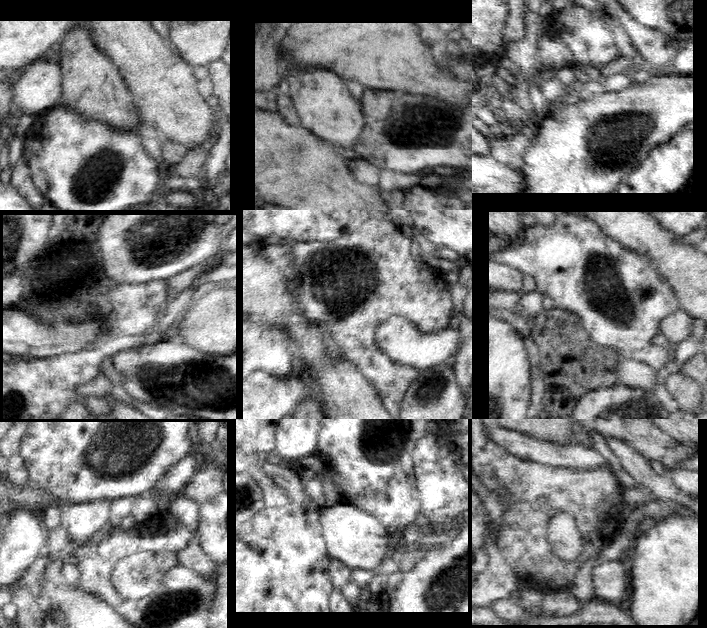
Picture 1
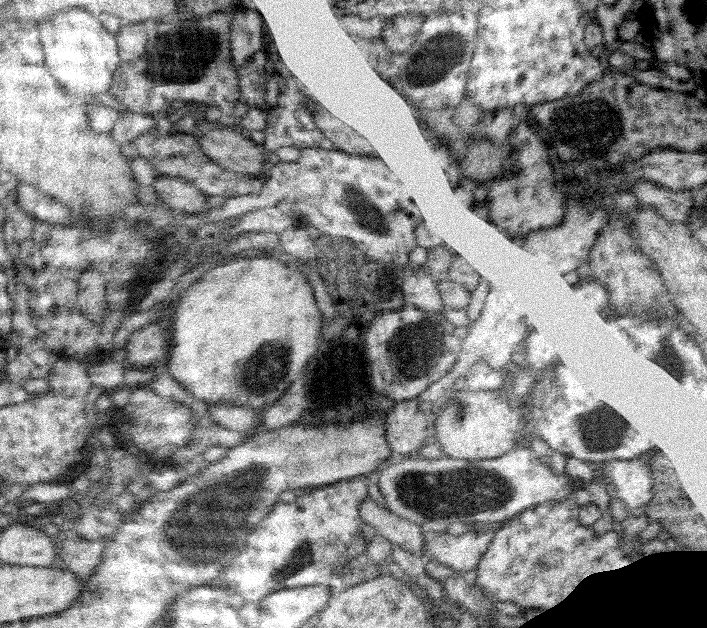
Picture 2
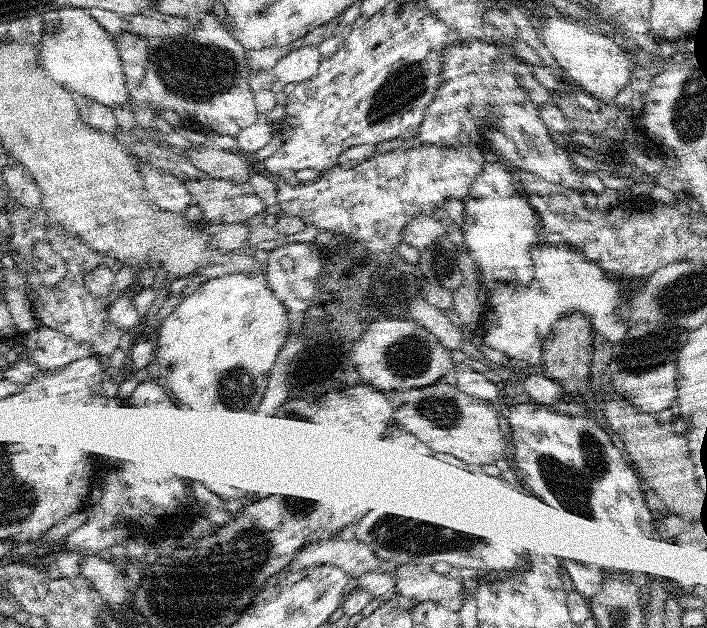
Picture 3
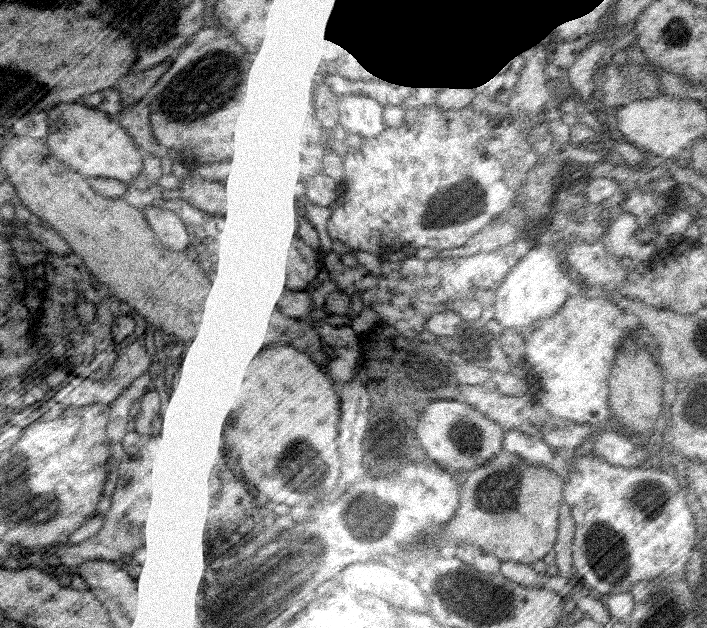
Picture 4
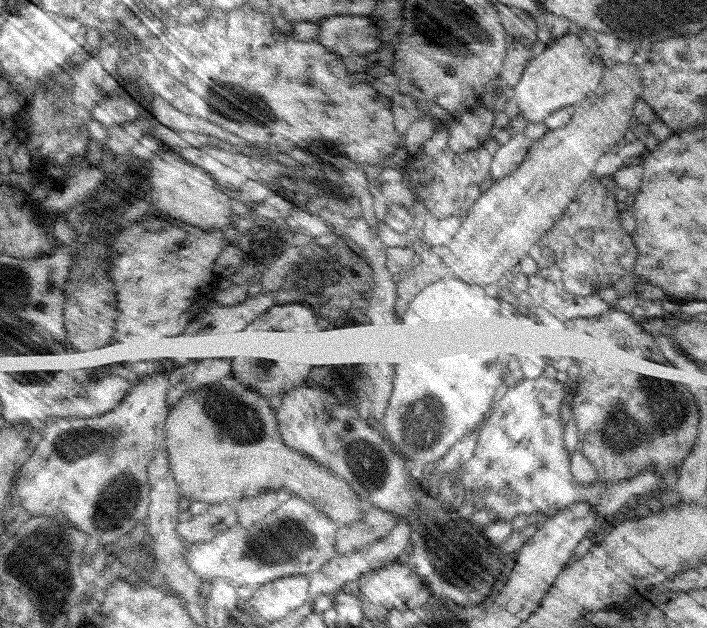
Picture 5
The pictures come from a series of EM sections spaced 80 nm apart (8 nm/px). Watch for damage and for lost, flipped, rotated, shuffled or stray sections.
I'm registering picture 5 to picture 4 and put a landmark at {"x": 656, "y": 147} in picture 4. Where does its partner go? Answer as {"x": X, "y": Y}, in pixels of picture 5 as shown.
{"x": 49, "y": 65}

